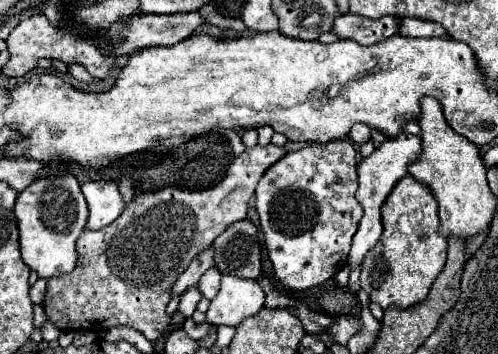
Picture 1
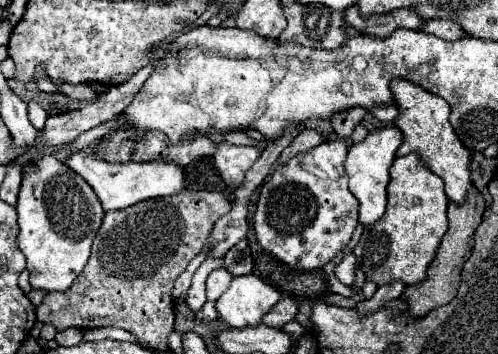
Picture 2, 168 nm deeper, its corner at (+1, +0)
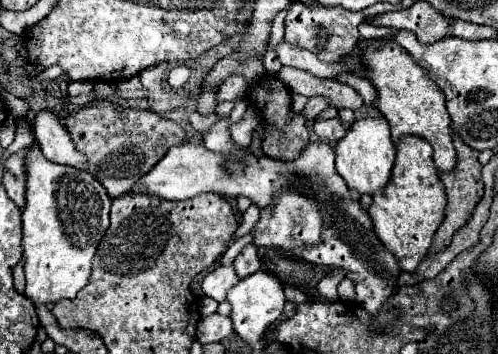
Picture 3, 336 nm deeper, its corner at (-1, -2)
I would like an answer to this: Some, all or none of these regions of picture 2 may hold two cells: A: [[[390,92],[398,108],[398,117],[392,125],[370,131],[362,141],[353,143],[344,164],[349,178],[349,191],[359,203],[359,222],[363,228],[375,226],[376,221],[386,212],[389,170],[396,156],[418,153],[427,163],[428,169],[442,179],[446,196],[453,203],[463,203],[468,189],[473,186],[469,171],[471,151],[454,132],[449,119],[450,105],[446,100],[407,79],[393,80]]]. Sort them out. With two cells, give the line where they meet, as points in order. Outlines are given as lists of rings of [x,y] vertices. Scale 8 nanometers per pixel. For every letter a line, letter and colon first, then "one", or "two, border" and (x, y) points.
A: two, border (392, 125), (401, 132), (402, 139), (396, 150), (397, 155)

